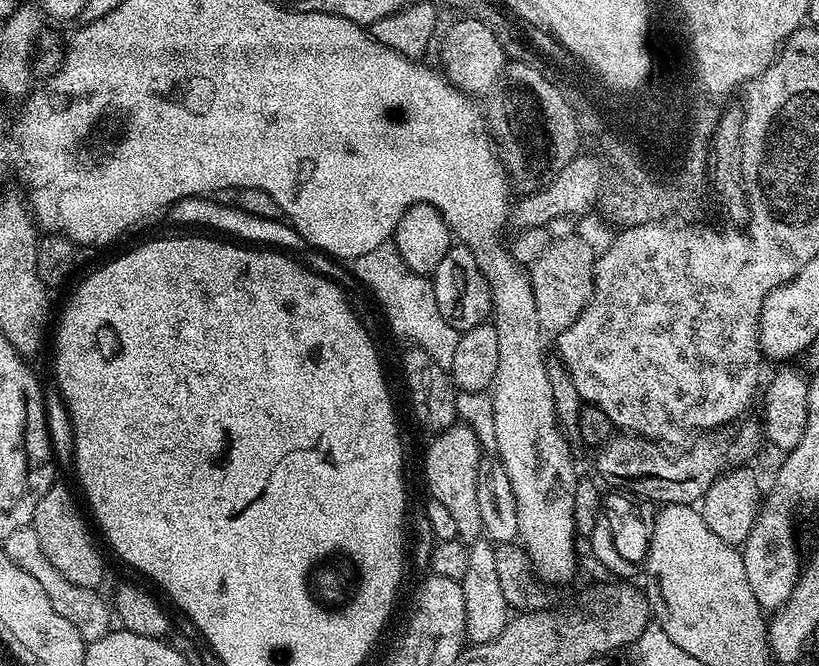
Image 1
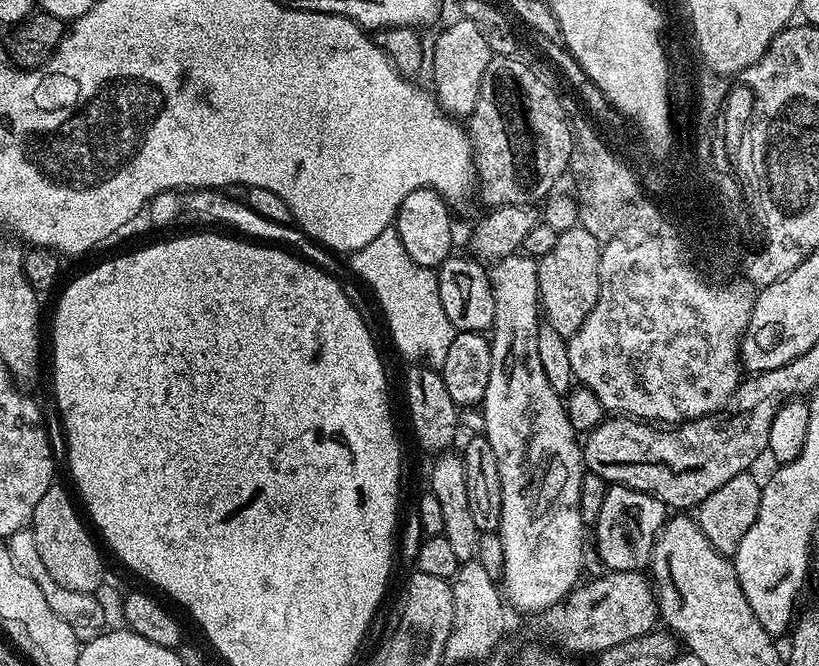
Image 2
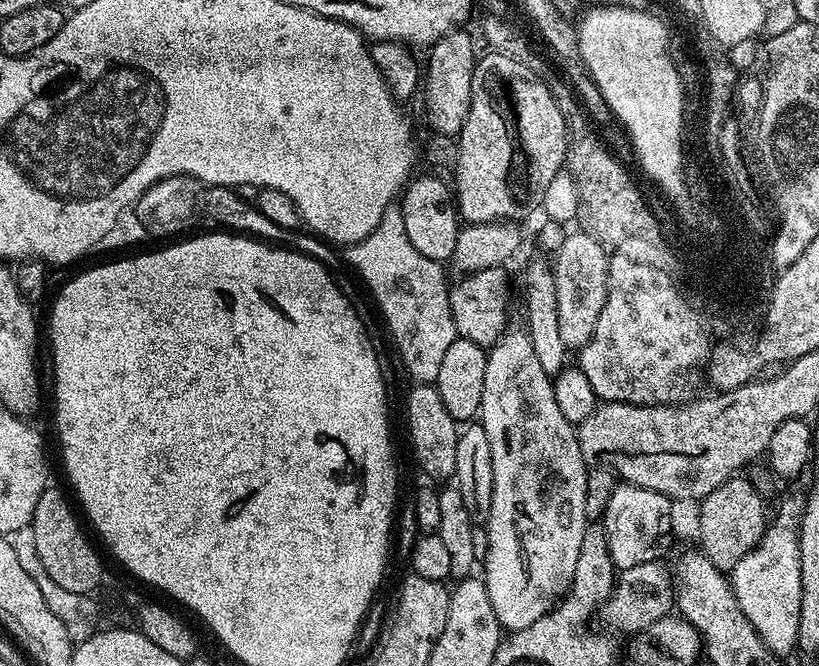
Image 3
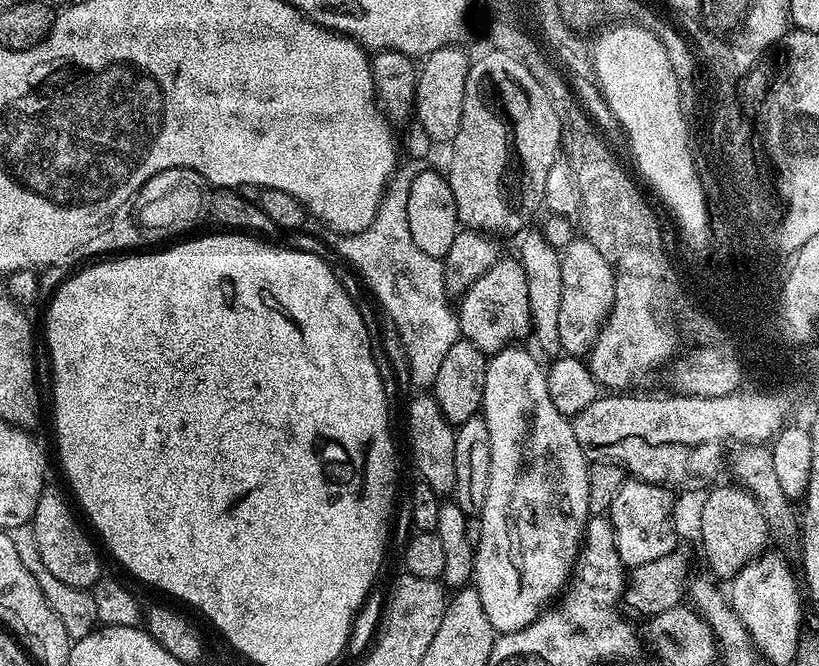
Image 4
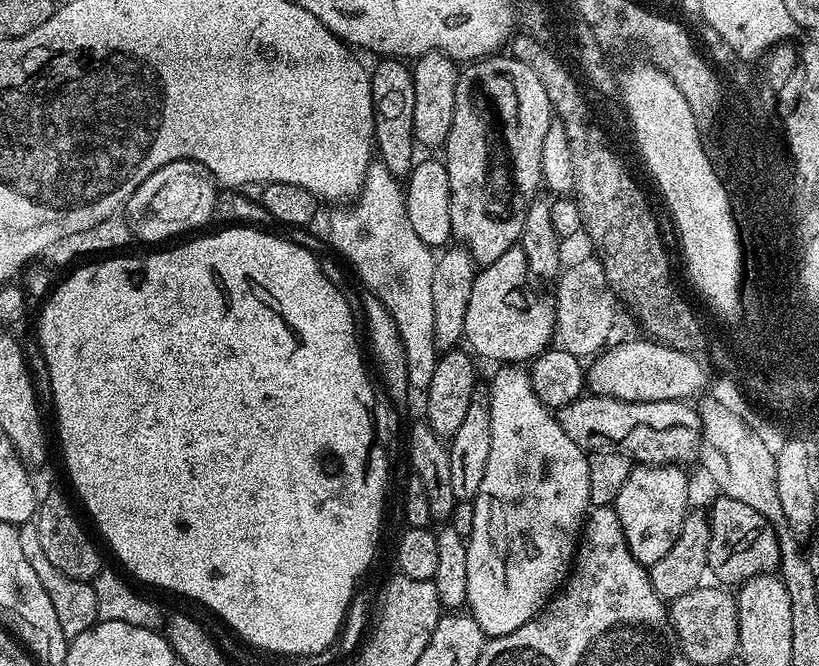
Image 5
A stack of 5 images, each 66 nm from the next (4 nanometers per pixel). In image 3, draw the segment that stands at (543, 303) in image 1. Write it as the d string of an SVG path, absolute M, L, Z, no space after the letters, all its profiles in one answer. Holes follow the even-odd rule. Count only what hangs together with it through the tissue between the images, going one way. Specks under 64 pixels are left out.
M587 231L570 232L552 258L558 299L558 328L567 349L578 350L593 336L608 293L608 257Z

